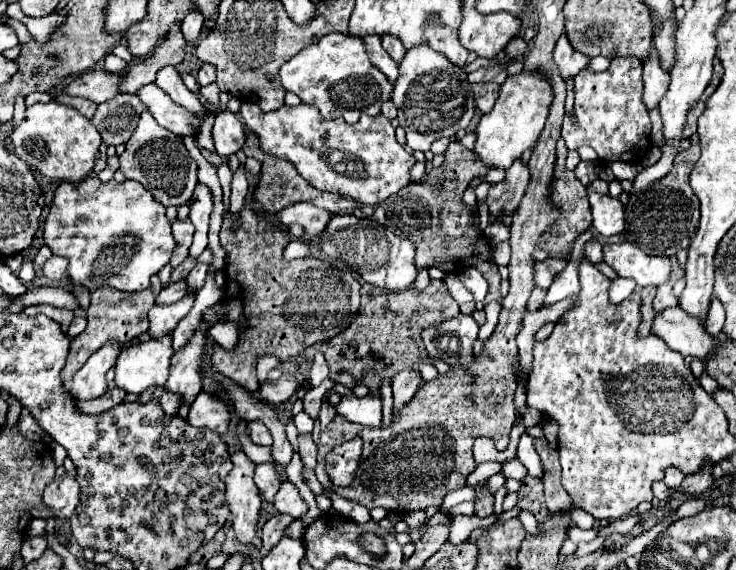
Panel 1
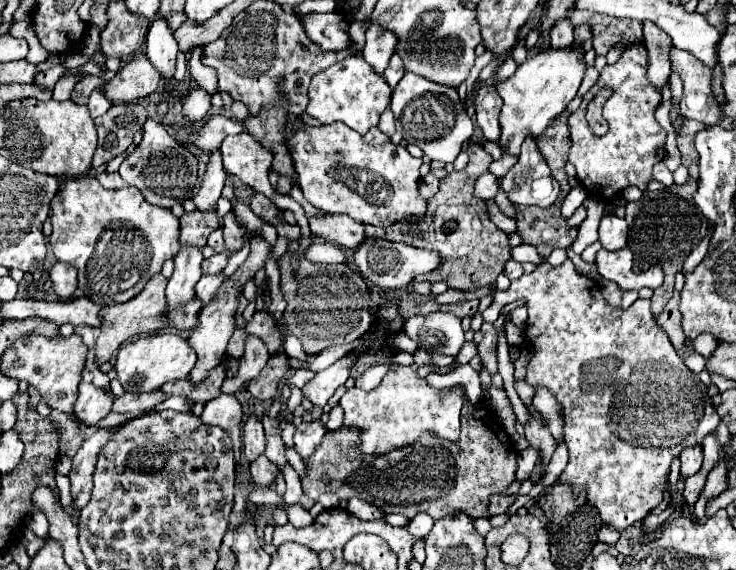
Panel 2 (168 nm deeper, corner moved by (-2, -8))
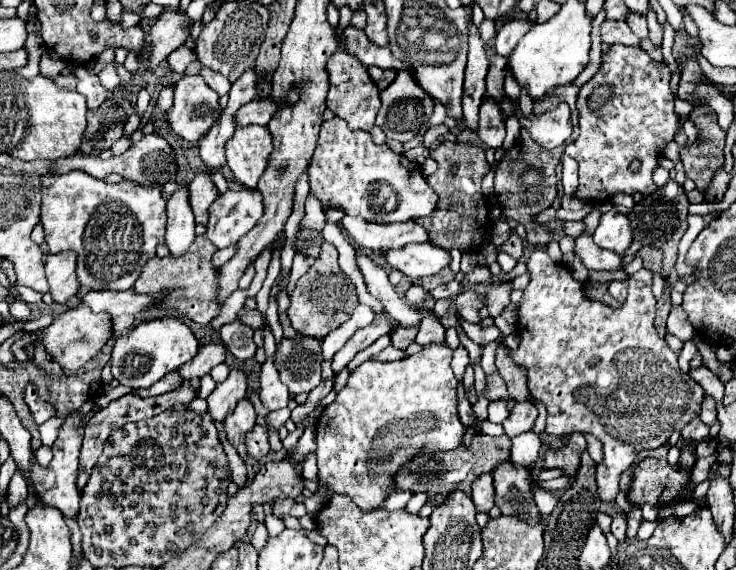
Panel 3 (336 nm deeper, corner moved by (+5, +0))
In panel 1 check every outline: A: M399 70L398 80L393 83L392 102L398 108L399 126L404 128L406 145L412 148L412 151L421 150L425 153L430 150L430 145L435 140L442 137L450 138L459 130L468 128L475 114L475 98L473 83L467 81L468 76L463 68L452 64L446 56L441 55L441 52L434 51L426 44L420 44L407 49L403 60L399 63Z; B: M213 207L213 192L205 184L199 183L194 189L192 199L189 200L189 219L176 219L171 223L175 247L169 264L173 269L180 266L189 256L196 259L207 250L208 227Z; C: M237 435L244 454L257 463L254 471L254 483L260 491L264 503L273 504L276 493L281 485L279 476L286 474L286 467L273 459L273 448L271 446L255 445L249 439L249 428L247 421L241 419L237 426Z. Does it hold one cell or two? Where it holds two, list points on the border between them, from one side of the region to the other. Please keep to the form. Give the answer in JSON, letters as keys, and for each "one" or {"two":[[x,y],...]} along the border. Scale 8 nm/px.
{"A":"one","B":{"two":[[189,218],[189,222],[194,227],[192,243],[188,248],[189,255]]},"C":{"two":[[257,464],[269,462],[279,475]]}}

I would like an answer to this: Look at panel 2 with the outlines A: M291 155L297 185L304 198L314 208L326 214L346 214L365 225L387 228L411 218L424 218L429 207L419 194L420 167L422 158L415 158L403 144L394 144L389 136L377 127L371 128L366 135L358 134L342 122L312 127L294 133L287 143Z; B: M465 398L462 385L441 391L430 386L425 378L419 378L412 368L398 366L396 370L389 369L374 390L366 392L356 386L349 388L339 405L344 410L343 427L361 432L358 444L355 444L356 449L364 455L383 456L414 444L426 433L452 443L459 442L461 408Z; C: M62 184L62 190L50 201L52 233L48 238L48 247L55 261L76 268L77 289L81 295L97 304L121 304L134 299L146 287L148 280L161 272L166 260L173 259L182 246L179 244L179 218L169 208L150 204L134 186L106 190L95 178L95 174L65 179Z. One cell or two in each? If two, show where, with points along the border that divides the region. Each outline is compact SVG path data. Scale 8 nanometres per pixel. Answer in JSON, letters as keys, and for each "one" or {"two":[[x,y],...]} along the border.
{"A":"one","B":"one","C":"one"}

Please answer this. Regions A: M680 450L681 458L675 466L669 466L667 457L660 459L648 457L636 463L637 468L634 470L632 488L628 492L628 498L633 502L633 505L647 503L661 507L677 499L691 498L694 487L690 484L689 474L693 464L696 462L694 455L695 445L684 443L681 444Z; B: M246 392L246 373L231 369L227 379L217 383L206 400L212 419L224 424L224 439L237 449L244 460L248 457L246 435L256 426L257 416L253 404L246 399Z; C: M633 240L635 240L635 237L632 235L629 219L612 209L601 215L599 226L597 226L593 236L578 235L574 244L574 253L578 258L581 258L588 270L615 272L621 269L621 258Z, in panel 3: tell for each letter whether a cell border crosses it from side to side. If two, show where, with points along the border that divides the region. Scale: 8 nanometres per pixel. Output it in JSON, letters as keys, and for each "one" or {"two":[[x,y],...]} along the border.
{"A":"one","B":{"two":[[245,399],[243,398],[222,422]]},"C":{"two":[[592,236],[597,245],[612,249],[622,256]]}}

